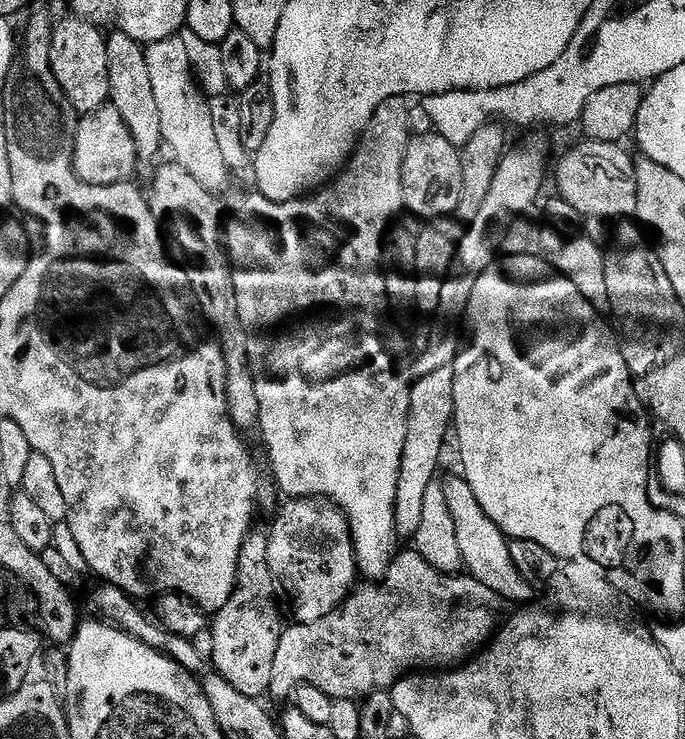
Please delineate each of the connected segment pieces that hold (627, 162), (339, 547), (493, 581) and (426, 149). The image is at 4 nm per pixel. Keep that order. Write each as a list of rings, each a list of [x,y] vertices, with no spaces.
[[[585,139],[584,144],[580,144],[577,148],[572,148],[560,160],[560,165],[555,165],[554,176],[556,172],[556,188],[555,191],[565,200],[570,202],[570,206],[574,206],[574,210],[578,210],[578,214],[585,216],[593,216],[594,218],[602,218],[603,220],[612,222],[617,218],[635,217],[638,210],[638,178],[636,177],[636,162],[630,155],[627,156],[623,152],[620,144],[607,144],[606,142],[598,142],[597,140]]]
[[[292,498],[287,503],[288,505],[285,506],[284,513],[273,522],[272,532],[269,531],[267,533],[268,549],[270,550],[270,570],[276,575],[276,583],[282,589],[283,595],[285,592],[292,599],[292,612],[296,615],[294,617],[295,623],[309,624],[310,622],[318,622],[318,618],[326,618],[326,614],[333,612],[349,596],[353,588],[357,587],[356,551],[352,545],[352,531],[348,525],[348,520],[335,504],[323,498]]]
[[[456,474],[453,480],[445,479],[443,485],[467,575],[482,582],[482,586],[490,586],[490,590],[494,590],[494,594],[501,596],[509,605],[523,606],[529,603],[534,596],[533,581],[520,572],[518,566],[514,566],[514,558],[510,558],[509,537],[484,513],[474,490],[470,490],[463,475]]]
[[[437,132],[412,136],[408,142],[406,158],[402,162],[402,194],[404,207],[425,222],[450,216],[462,202],[461,149],[446,142]]]

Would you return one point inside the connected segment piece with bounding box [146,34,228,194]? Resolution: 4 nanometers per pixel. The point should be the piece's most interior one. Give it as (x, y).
(189, 130)

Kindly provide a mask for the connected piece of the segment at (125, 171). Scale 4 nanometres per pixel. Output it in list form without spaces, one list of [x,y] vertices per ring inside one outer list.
[[[111,103],[87,113],[76,125],[76,145],[74,146],[76,173],[87,184],[94,186],[114,186],[133,179],[138,161],[134,138],[122,122],[122,114]]]

